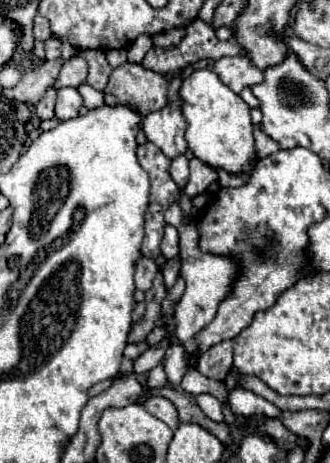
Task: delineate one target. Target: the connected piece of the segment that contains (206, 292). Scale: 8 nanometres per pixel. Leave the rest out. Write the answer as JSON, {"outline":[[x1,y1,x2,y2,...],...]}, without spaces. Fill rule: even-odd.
{"outline":[[174,202,164,216,166,216,166,222,172,224,180,234,180,258,182,258,180,276,186,280,186,290,174,308,174,324,176,324,174,336,188,354,188,366,196,368,198,354,200,354,196,334,206,324,210,324,210,320,214,320,218,310,218,300,222,300,222,296,230,292,230,280,234,280,234,268,230,268,230,260,222,260,222,256,206,256,204,252,198,252,198,230,194,228,192,222,184,220,184,214,178,202]]}

